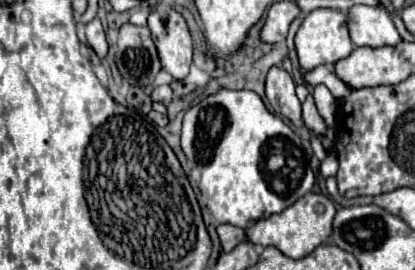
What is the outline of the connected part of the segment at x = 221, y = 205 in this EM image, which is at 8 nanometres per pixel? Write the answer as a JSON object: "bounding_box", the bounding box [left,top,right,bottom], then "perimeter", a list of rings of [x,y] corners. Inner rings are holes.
{"bounding_box":[181,88,315,228],"perimeter":[[[221,88],[191,106],[183,116],[181,148],[197,156],[201,168],[199,190],[207,198],[207,208],[221,224],[229,222],[247,228],[251,226],[247,222],[257,222],[285,210],[315,184],[299,136],[279,116],[269,112],[253,90]],[[271,152],[285,158],[285,164],[277,172],[267,168]]]}

